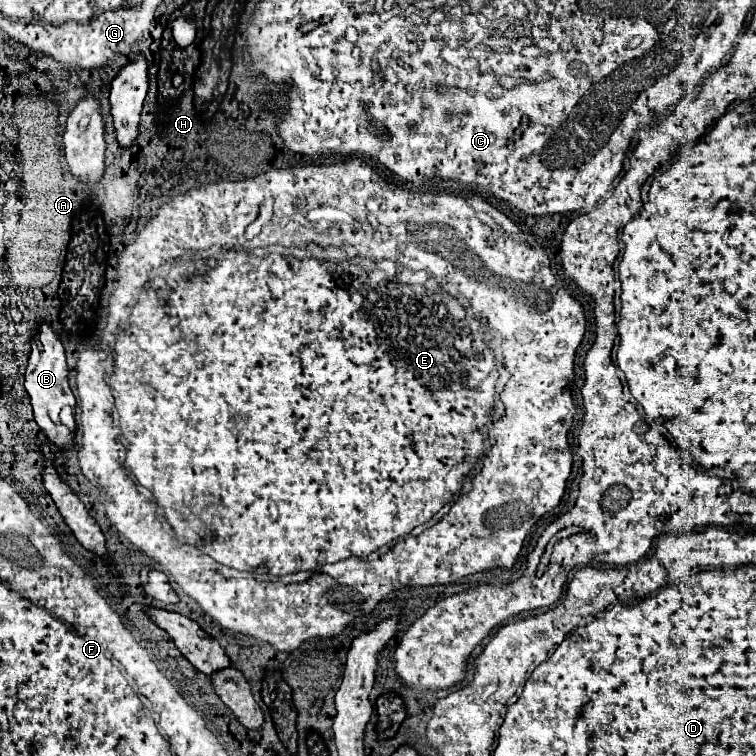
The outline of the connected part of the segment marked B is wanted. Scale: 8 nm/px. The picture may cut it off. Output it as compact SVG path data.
M42 322L36 336L32 338L32 350L30 350L30 360L28 360L28 368L26 368L26 392L30 396L30 404L34 410L34 418L38 422L38 426L44 430L44 434L48 436L50 442L54 442L58 448L68 448L72 446L72 430L68 430L62 422L60 422L60 410L64 406L72 406L76 404L76 398L68 386L68 366L66 366L66 356L64 356L64 346L58 338L58 334L46 324Z

